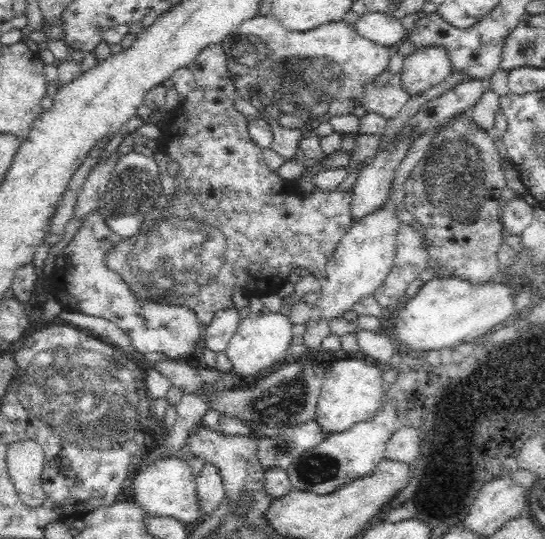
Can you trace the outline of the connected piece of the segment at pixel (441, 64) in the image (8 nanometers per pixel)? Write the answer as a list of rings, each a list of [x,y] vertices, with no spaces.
[[[445,47],[416,50],[403,59],[400,77],[404,89],[413,97],[442,83],[453,71]]]

